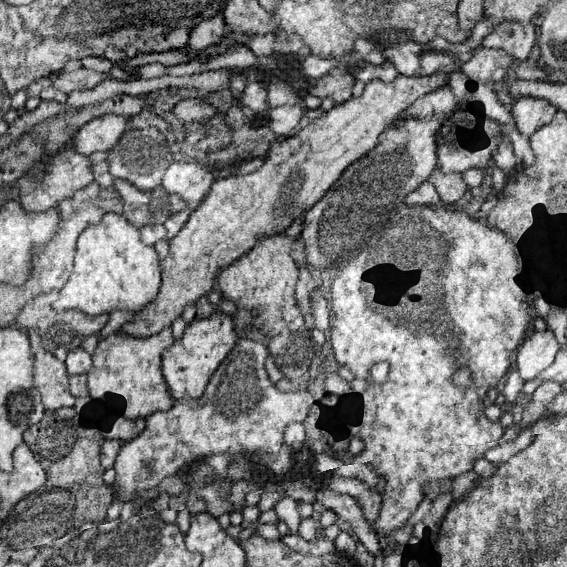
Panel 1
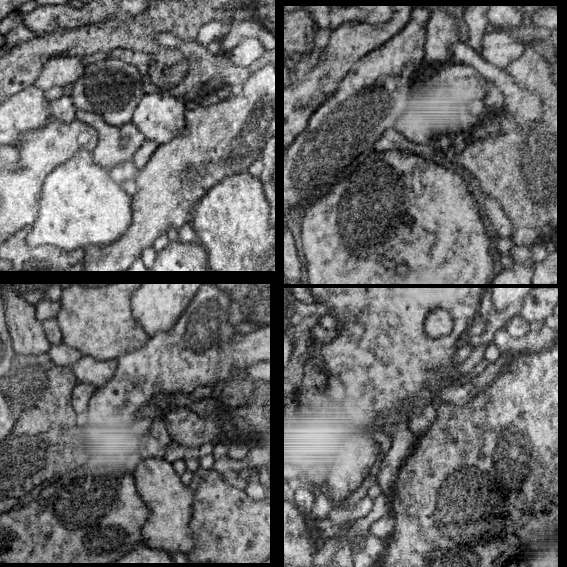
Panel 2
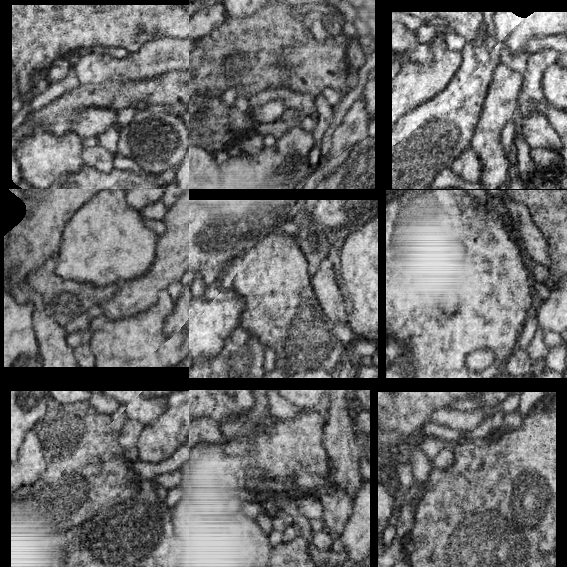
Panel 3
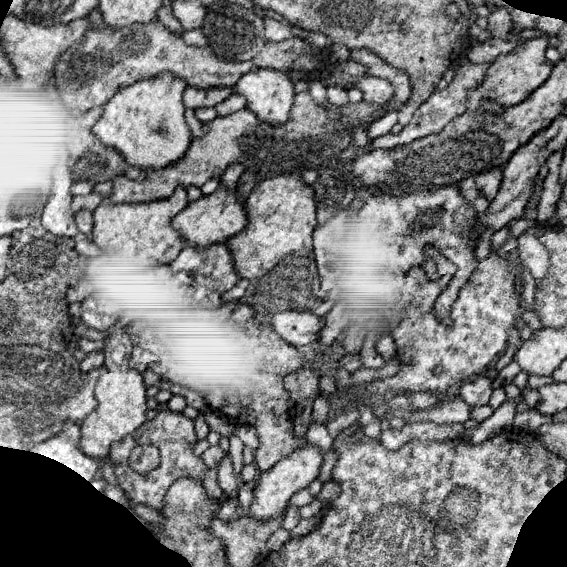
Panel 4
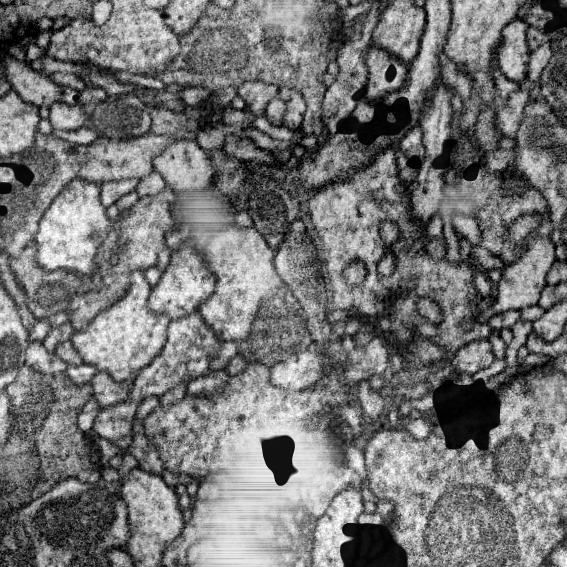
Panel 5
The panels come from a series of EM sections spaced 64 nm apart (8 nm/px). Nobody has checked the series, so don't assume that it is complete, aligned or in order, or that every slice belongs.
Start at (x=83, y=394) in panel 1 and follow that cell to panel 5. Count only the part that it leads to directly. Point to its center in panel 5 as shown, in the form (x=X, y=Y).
(x=66, y=351)

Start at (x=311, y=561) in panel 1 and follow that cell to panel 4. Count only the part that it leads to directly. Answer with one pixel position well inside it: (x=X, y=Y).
(x=172, y=432)

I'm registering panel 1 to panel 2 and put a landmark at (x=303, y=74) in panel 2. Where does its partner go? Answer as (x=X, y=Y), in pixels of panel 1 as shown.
(x=338, y=125)

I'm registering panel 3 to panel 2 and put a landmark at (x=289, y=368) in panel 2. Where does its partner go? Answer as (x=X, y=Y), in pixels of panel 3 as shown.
(x=313, y=406)

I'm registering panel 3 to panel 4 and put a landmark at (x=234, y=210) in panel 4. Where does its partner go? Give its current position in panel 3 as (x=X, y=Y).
(x=228, y=294)

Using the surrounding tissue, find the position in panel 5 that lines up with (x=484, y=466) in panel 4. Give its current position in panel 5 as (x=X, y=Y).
(x=515, y=418)

